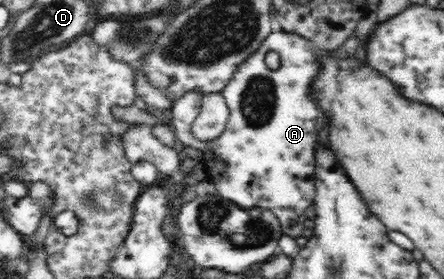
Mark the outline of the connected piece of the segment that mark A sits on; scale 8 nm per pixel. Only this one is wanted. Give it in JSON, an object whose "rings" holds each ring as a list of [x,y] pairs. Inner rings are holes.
{"rings":[[[270,32],[260,47],[237,68],[221,92],[229,109],[229,121],[225,131],[217,139],[202,142],[192,136],[191,128],[201,112],[203,95],[192,91],[171,107],[175,137],[185,147],[203,151],[202,164],[206,180],[214,183],[217,194],[244,209],[270,210],[283,226],[283,233],[293,238],[307,233],[304,228],[304,221],[307,219],[304,211],[315,202],[315,149],[318,133],[326,123],[324,111],[320,111],[320,107],[312,103],[308,87],[314,81],[312,75],[316,75],[318,71],[316,50],[310,40],[294,32]],[[270,51],[280,57],[280,67],[277,70],[269,69],[265,63]]]}

